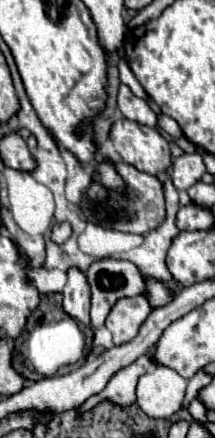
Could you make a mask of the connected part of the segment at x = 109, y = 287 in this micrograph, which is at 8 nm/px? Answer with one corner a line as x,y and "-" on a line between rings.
99,259
87,269
91,291
91,327
103,327
111,307
121,297
143,295
143,275
131,261

